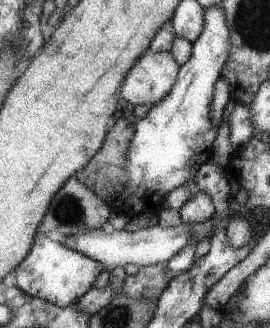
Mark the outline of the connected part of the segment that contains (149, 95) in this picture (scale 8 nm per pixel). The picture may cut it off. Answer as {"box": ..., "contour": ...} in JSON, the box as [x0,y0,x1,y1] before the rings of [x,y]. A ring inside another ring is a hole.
{"box":[122,50,181,107],"contour":[[[147,50],[128,73],[122,97],[134,106],[154,107],[170,94],[178,80],[179,70],[181,65],[170,50],[160,53]]]}

